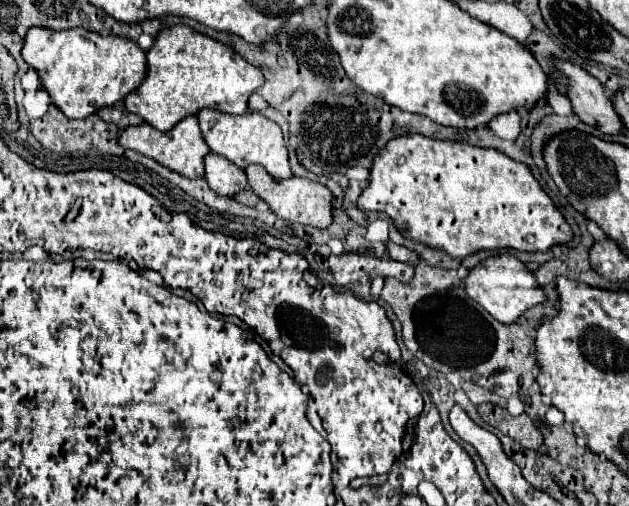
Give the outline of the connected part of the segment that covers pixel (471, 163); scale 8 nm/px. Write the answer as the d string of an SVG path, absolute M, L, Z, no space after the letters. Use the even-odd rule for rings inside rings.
M405 134L387 144L387 148L375 158L369 186L359 196L357 204L365 212L389 214L397 228L405 228L405 238L443 248L453 258L465 258L481 250L497 248L547 252L551 246L567 244L573 238L571 226L565 222L553 200L543 192L527 164L515 162L495 148L433 140L421 134Z

